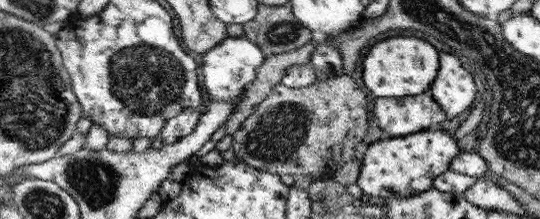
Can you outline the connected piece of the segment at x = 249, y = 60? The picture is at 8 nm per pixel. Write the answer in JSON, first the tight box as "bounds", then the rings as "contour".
{"bounds":[203,36,266,102],"contour":[[[243,36],[231,37],[222,43],[215,45],[209,52],[203,54],[203,85],[207,89],[211,100],[219,102],[229,102],[241,96],[241,92],[246,91],[250,83],[256,79],[257,71],[264,63],[266,55],[263,50],[252,41]]]}

